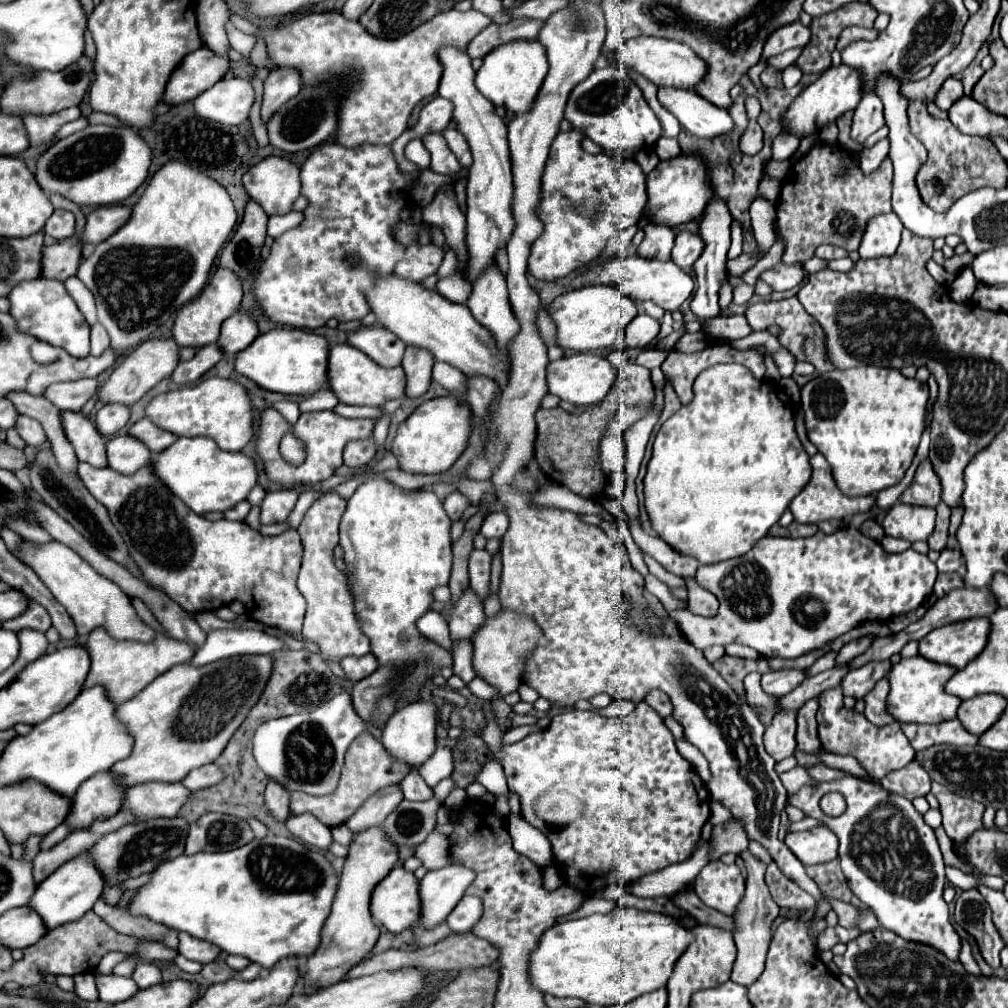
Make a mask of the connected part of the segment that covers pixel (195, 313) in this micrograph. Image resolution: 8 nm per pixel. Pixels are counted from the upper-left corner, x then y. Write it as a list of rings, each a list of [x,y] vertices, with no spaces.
[[[218,267],[212,279],[208,281],[208,285],[202,289],[202,293],[180,309],[172,331],[176,343],[180,347],[202,347],[202,345],[214,343],[218,339],[222,321],[238,311],[240,301],[242,301],[242,283],[238,275],[234,275],[234,271],[226,267]]]

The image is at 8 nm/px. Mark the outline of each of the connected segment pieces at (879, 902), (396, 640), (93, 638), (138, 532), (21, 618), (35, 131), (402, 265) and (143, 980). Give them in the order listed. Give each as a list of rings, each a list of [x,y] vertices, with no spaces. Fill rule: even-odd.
[[[844,777],[830,783],[818,783],[816,789],[802,787],[790,797],[790,805],[802,809],[808,817],[824,821],[840,839],[838,857],[850,889],[878,917],[884,929],[894,931],[902,939],[926,943],[950,959],[960,957],[962,939],[948,919],[948,905],[942,897],[944,861],[934,831],[924,823],[914,805],[856,777]],[[838,791],[844,795],[848,809],[840,817],[830,817],[820,809],[822,795]]]
[[[370,479],[350,497],[350,507],[340,521],[340,547],[344,549],[356,619],[370,639],[372,655],[380,667],[410,667],[414,659],[430,659],[436,673],[442,667],[452,667],[450,651],[426,639],[416,627],[416,621],[434,603],[432,591],[448,585],[452,569],[450,525],[432,491],[410,493],[384,479]]]
[[[94,629],[84,647],[92,661],[90,673],[84,681],[84,689],[102,685],[106,689],[106,695],[116,705],[132,699],[158,675],[166,673],[170,667],[178,663],[190,661],[194,655],[194,647],[190,647],[188,643],[164,637],[164,635],[158,635],[152,643],[134,643],[134,641],[116,641],[104,629]]]
[[[78,463],[78,473],[86,489],[108,509],[114,527],[126,541],[134,563],[144,573],[144,579],[156,587],[162,587],[164,593],[184,611],[216,611],[232,601],[240,601],[252,621],[288,633],[300,633],[306,601],[296,587],[298,567],[302,563],[302,541],[298,539],[296,529],[266,537],[242,521],[208,521],[200,515],[194,515],[194,511],[172,495],[170,489],[154,475],[152,463],[140,467],[134,475],[122,475],[110,467],[96,469],[88,463]]]
[[[34,599],[28,601],[28,607],[26,607],[26,611],[22,615],[18,615],[18,617],[14,617],[10,621],[4,621],[4,629],[16,631],[16,633],[22,631],[22,629],[34,629],[34,631],[44,633],[44,631],[48,631],[50,625],[52,623],[50,623],[48,611],[40,603],[36,603]]]
[[[70,107],[70,109],[64,109],[56,115],[50,115],[50,117],[36,117],[36,115],[26,115],[22,117],[24,119],[24,127],[28,131],[28,139],[30,139],[30,147],[40,147],[40,145],[48,145],[52,147],[52,139],[56,137],[58,129],[64,125],[64,123],[70,123],[74,119],[80,117],[80,109],[78,107]]]
[[[412,243],[406,247],[404,259],[398,263],[394,273],[402,279],[410,281],[422,281],[428,275],[434,275],[444,259],[444,249],[436,245],[420,245]]]
[[[140,963],[140,965],[134,969],[132,979],[138,983],[140,989],[146,989],[146,987],[150,987],[150,985],[160,985],[160,983],[162,983],[160,969],[154,967],[154,965],[146,965],[146,963]]]

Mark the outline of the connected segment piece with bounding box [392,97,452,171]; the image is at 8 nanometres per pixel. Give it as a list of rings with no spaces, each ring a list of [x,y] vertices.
[[[436,97],[434,101],[426,103],[422,109],[420,109],[420,117],[418,117],[418,123],[408,129],[406,134],[402,134],[392,143],[392,151],[396,155],[396,161],[400,165],[402,171],[416,171],[418,167],[412,165],[410,161],[406,161],[404,157],[404,145],[406,145],[410,139],[416,139],[416,137],[424,137],[428,133],[434,133],[434,131],[444,131],[448,127],[452,119],[452,103],[442,99],[442,97]]]

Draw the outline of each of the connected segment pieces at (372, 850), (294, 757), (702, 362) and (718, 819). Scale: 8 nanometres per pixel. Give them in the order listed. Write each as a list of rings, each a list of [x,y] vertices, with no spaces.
[[[372,827],[354,835],[352,843],[348,845],[348,855],[340,875],[340,885],[332,905],[332,913],[322,929],[322,945],[306,961],[306,983],[310,983],[306,985],[306,991],[316,991],[342,981],[348,969],[352,969],[356,963],[368,957],[370,949],[374,947],[380,935],[370,915],[370,893],[374,893],[374,887],[394,869],[396,863],[398,847],[394,847],[394,843],[386,839],[386,831],[382,831],[380,827]]]
[[[342,691],[310,713],[296,713],[262,723],[254,735],[254,757],[262,771],[288,791],[328,795],[336,787],[348,745],[362,731],[366,731],[366,723],[354,711],[350,691]]]
[[[716,341],[696,353],[674,351],[666,357],[660,369],[672,383],[680,401],[688,403],[690,401],[688,395],[692,393],[692,383],[698,377],[698,373],[716,363],[742,363],[760,379],[766,373],[764,355],[760,351],[738,351],[726,343],[716,343]]]
[[[712,801],[710,807],[712,807],[712,815],[710,815],[710,823],[712,823],[712,825],[726,825],[726,823],[730,823],[730,821],[734,819],[734,817],[726,811],[726,807],[722,807],[722,803]]]

